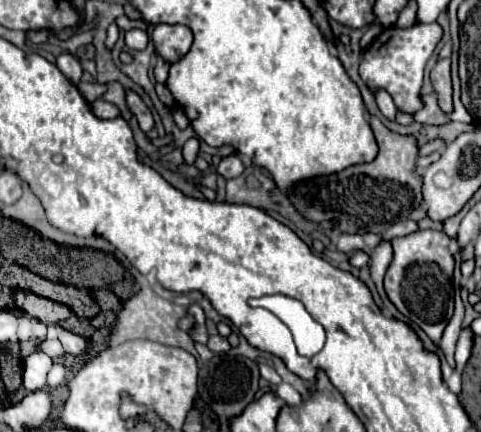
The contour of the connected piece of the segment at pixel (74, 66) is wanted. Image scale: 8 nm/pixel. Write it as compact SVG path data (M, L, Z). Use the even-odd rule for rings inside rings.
M62 54L58 56L56 60L56 66L62 70L62 74L72 82L72 84L78 84L80 78L82 78L82 66L76 58L72 58L70 54Z

